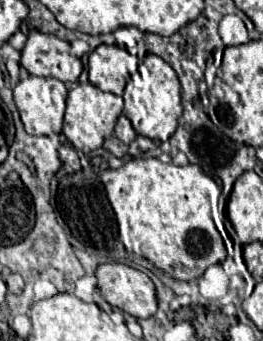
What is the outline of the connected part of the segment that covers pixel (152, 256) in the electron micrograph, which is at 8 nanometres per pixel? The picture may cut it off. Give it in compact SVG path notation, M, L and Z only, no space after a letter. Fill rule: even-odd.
M156 157L131 158L117 170L105 170L101 172L101 182L107 190L107 198L113 206L115 218L117 218L117 228L119 228L119 240L125 244L125 248L131 250L143 258L147 258L151 264L167 272L175 280L197 280L203 276L203 272L219 264L227 258L227 250L223 244L223 238L219 230L215 228L214 217L220 217L219 206L225 206L233 186L225 186L221 180L215 182L221 187L221 194L215 203L209 206L209 194L205 190L207 176L197 164L185 164L177 166L171 162L161 162Z

